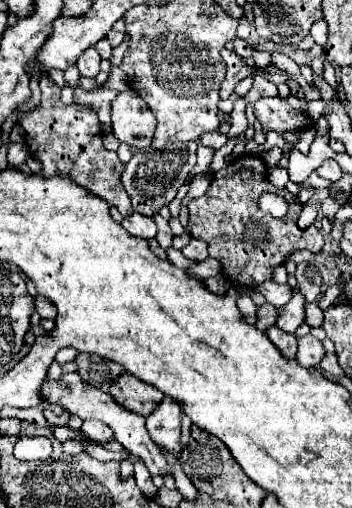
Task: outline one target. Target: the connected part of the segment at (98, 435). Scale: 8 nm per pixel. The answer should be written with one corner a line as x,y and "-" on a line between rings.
85,421
83,427
81,427
81,431
87,437
91,437
91,439
95,439
99,443
105,443
105,441
109,441
113,437
113,431
109,429
109,425
105,425
101,421

